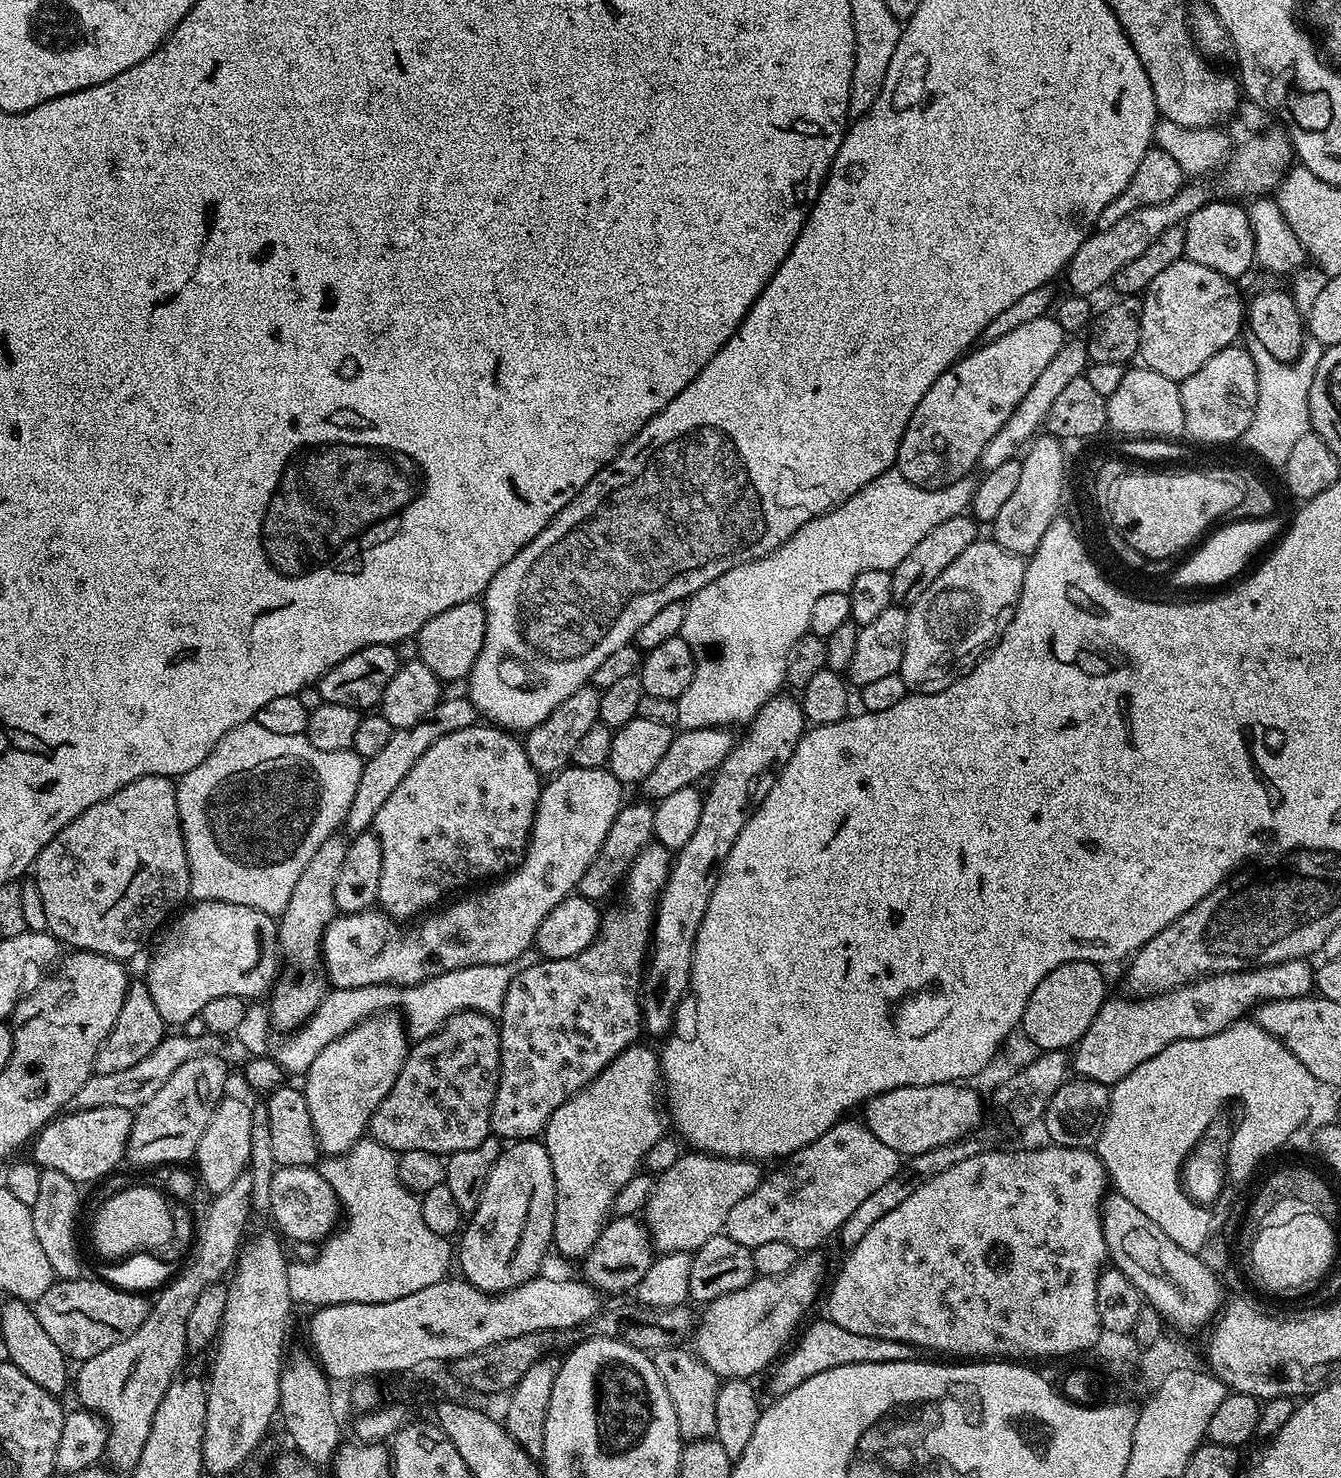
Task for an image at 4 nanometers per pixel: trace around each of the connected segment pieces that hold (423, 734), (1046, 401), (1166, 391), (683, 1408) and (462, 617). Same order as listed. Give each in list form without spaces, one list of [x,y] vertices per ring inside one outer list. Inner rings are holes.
[[[469,698],[441,699],[434,710],[427,714],[426,720],[409,728],[393,728],[390,742],[386,742],[386,747],[378,754],[374,754],[374,758],[364,760],[362,778],[358,778],[358,790],[354,794],[354,802],[350,802],[350,810],[342,825],[343,831],[349,837],[369,831],[378,810],[382,810],[383,804],[386,803],[386,798],[390,798],[390,794],[394,794],[398,782],[402,782],[402,778],[406,778],[406,774],[410,774],[410,766],[414,766],[414,762],[418,762],[418,758],[422,754],[426,754],[426,750],[431,744],[439,736],[453,733],[454,730],[469,728],[470,725],[477,723],[477,720],[478,713]],[[434,720],[444,720],[444,724],[433,724]]]
[[[1072,338],[1064,343],[1058,350],[1058,354],[1054,354],[1054,358],[1050,358],[1046,370],[1042,370],[1042,374],[1038,374],[1038,378],[1034,378],[1034,386],[1030,386],[1030,390],[1026,390],[1026,398],[1022,398],[1022,402],[1018,402],[1014,414],[1010,414],[1010,418],[1006,420],[1002,430],[998,430],[998,434],[994,434],[994,438],[986,444],[986,450],[982,450],[980,455],[979,467],[984,472],[989,472],[998,470],[998,466],[1002,466],[1002,462],[1017,459],[1021,449],[1045,427],[1050,414],[1050,406],[1054,406],[1058,394],[1062,394],[1064,387],[1070,382],[1074,382],[1074,378],[1085,375],[1089,363],[1088,345],[1083,339]]]
[[[1143,366],[1129,367],[1122,383],[1118,385],[1118,390],[1114,390],[1114,394],[1110,394],[1106,399],[1108,428],[1121,432],[1121,437],[1159,438],[1172,442],[1177,439],[1175,436],[1185,435],[1180,385],[1177,381],[1158,374],[1158,370]]]
[[[687,1347],[663,1348],[652,1356],[652,1365],[658,1370],[662,1382],[666,1386],[666,1394],[670,1394],[670,1402],[674,1402],[674,1414],[678,1418],[678,1430],[685,1441],[706,1440],[716,1435],[716,1419],[714,1414],[718,1407],[718,1390],[722,1380],[702,1362],[695,1351]]]
[[[479,599],[464,600],[461,604],[450,606],[450,610],[442,610],[442,614],[434,614],[426,626],[416,633],[416,645],[420,651],[419,660],[442,682],[454,678],[465,678],[471,672],[478,654],[482,650],[482,642],[486,638],[486,614],[484,605]]]

